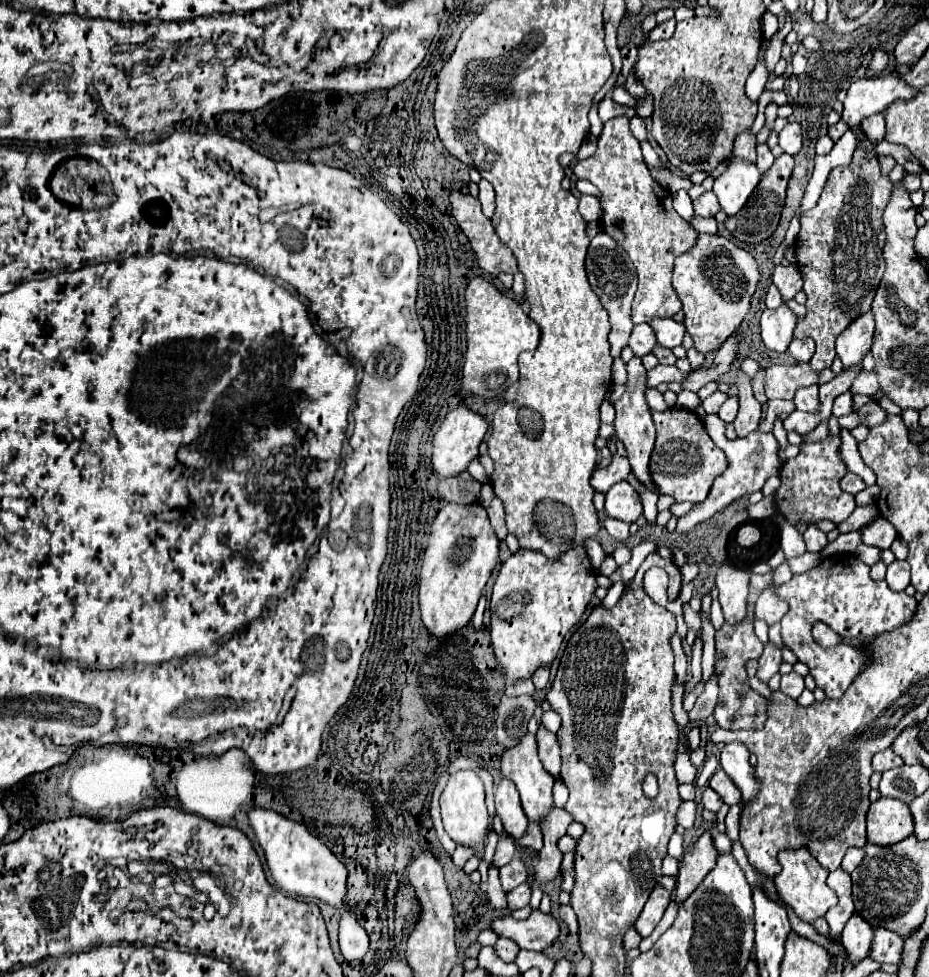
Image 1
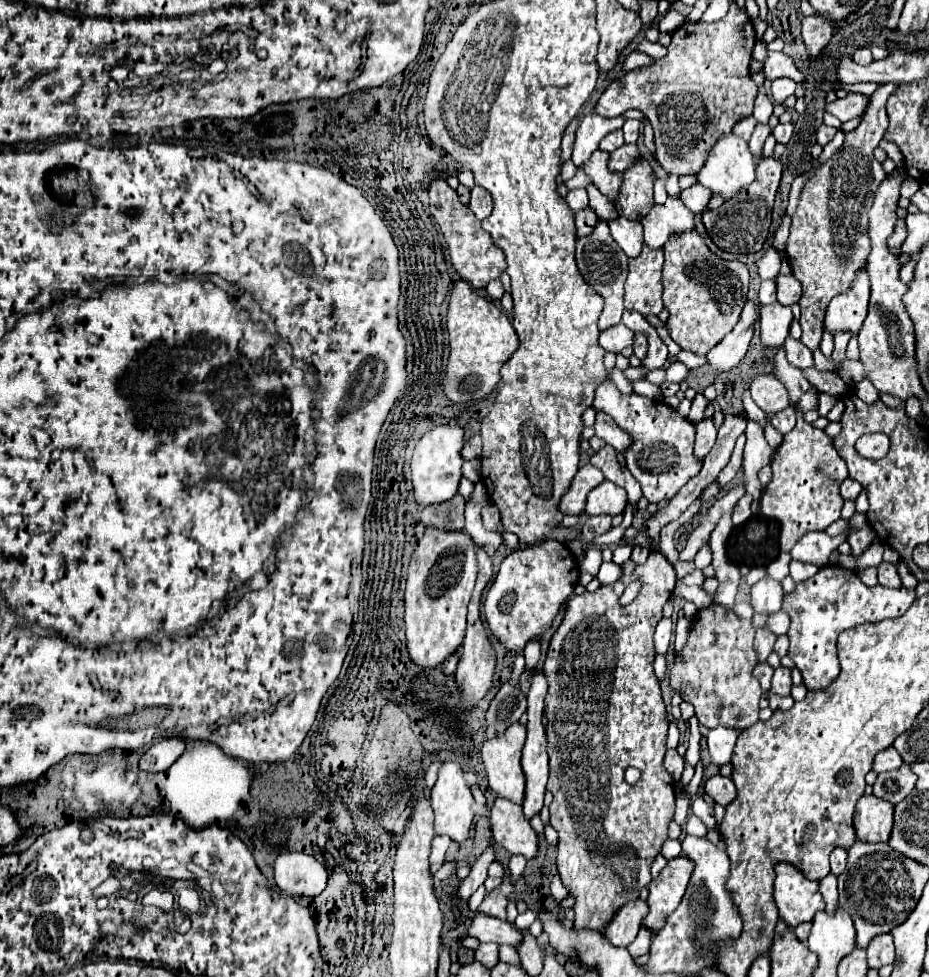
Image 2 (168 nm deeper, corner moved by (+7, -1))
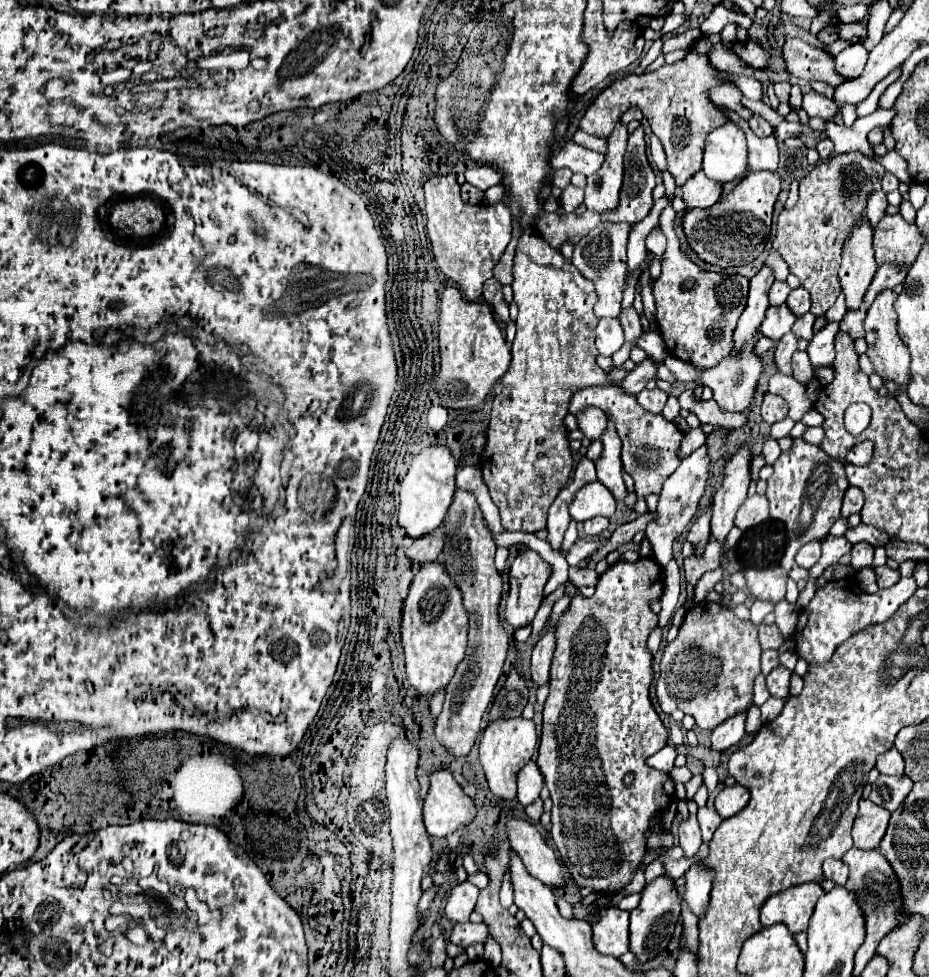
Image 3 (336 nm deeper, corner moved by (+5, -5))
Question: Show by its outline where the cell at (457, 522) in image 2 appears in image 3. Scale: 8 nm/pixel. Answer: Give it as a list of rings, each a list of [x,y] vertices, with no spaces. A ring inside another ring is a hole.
[[[444,524],[440,528],[436,528],[434,532],[426,534],[426,536],[420,536],[416,540],[412,540],[406,548],[406,556],[412,560],[412,562],[418,562],[422,564],[424,560],[436,560],[442,552],[444,552],[444,546],[446,546],[446,536],[444,536]]]

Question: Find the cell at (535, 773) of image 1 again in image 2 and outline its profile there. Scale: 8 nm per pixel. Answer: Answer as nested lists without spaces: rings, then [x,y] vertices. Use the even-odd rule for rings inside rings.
[[[516,722],[506,728],[502,736],[494,736],[482,744],[482,760],[490,788],[516,804],[524,800],[524,772],[520,768],[520,754],[526,740],[526,726]]]

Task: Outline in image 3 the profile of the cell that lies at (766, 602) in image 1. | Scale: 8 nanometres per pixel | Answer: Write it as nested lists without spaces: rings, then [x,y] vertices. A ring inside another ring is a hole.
[[[774,566],[774,568],[766,568],[766,570],[746,568],[744,576],[746,576],[748,592],[752,596],[756,596],[758,600],[766,600],[772,604],[784,600],[788,574],[784,572],[782,566]]]

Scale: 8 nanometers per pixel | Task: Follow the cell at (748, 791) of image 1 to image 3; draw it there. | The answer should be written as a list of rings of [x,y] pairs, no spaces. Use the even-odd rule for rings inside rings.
[[[746,714],[732,716],[732,720],[726,720],[716,730],[712,730],[712,738],[710,738],[712,750],[724,752],[724,750],[732,748],[734,744],[738,744],[744,736],[744,720],[746,720]]]

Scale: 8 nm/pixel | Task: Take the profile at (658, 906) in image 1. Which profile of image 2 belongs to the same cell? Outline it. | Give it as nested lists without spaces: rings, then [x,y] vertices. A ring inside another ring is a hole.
[[[632,900],[630,904],[622,904],[614,914],[614,920],[606,926],[604,938],[614,944],[626,948],[638,934],[642,926],[642,918],[648,914],[648,904],[644,900]]]

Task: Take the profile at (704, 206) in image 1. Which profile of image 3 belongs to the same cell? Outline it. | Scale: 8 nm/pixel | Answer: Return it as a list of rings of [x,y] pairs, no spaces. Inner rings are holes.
[[[698,172],[696,176],[692,176],[692,180],[688,180],[688,184],[682,186],[682,200],[688,208],[710,208],[720,200],[720,194],[722,186],[712,184],[712,180],[704,176],[704,172]]]

